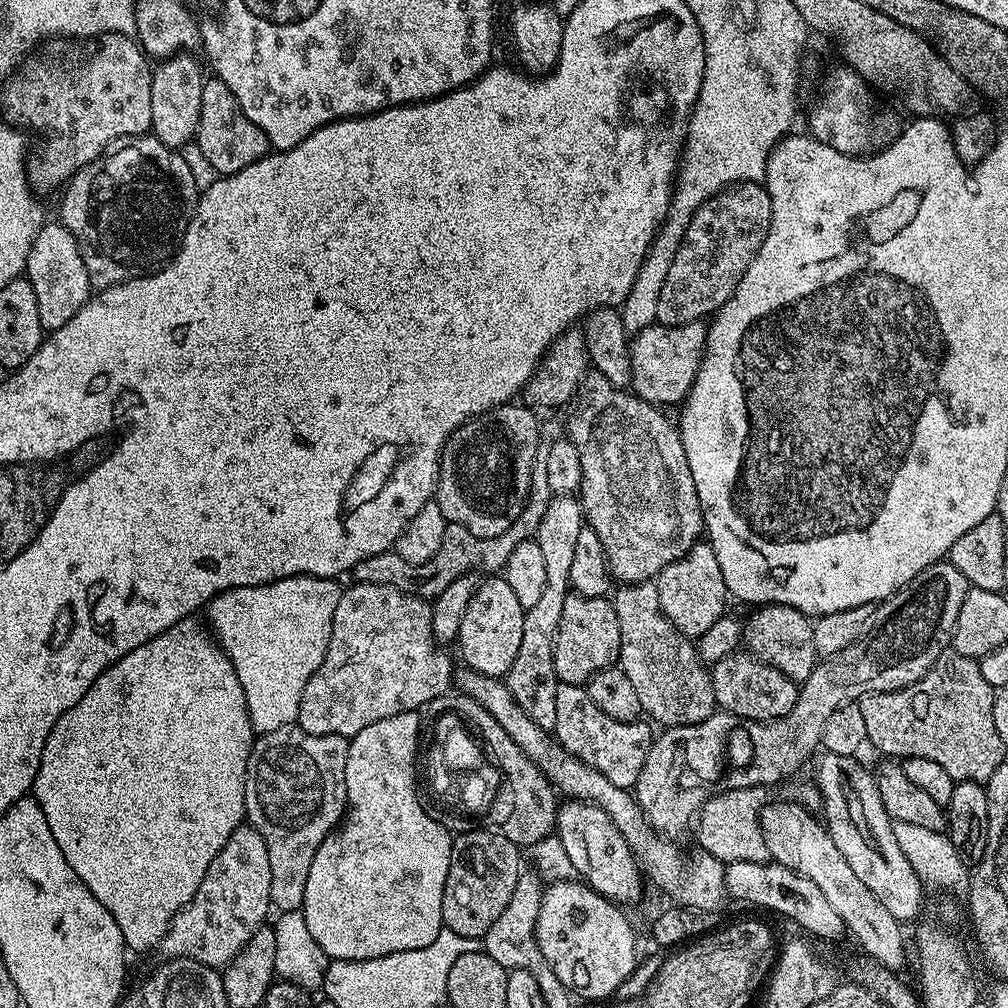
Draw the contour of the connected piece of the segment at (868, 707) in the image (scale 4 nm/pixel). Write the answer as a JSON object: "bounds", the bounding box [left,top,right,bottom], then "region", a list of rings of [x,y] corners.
{"bounds":[858,650,1006,784],"region":[[[948,650],[936,659],[935,666],[918,682],[896,692],[871,692],[860,697],[858,703],[862,719],[866,721],[867,743],[885,752],[888,755],[885,757],[931,758],[933,762],[940,763],[954,781],[973,780],[984,784],[1006,760],[1006,745],[1002,738],[998,738],[998,726],[994,726],[995,701],[996,692],[990,682],[982,678],[979,659]]]}

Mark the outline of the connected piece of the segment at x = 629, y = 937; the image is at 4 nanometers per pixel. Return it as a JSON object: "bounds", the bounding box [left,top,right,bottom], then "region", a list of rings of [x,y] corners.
{"bounds":[536,879,636,1000],"region":[[[571,879],[560,880],[552,885],[549,883],[544,889],[536,923],[538,950],[542,950],[542,958],[546,958],[558,982],[562,982],[569,992],[577,997],[585,996],[588,1000],[604,1000],[611,992],[618,991],[636,968],[636,932],[613,901],[600,896],[579,879]]]}

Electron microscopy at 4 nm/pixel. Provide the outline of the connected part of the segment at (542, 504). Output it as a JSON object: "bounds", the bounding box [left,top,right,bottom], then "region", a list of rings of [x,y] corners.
{"bounds":[354,458,553,602],"region":[[[538,458],[534,462],[528,500],[524,504],[522,514],[514,518],[510,530],[494,538],[478,538],[462,526],[447,523],[442,544],[428,562],[411,565],[410,562],[404,561],[395,550],[389,550],[382,554],[374,554],[374,558],[366,558],[366,562],[358,562],[354,570],[355,579],[366,584],[389,584],[398,590],[408,592],[411,596],[418,596],[422,600],[431,602],[438,594],[442,594],[442,590],[446,590],[446,586],[450,586],[450,582],[454,582],[454,578],[462,578],[469,574],[499,573],[506,566],[515,547],[535,537],[538,526],[542,522],[542,514],[546,514],[546,506],[552,501],[553,495],[550,482],[546,478],[546,462],[543,458]]]}

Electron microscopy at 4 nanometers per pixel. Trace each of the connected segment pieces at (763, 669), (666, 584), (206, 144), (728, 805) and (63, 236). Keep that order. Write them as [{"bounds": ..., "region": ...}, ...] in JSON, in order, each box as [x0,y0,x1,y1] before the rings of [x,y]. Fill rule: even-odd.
[{"bounds":[711,650,797,721],"region":[[[737,650],[711,665],[712,689],[717,709],[740,717],[741,721],[777,720],[796,705],[797,681],[786,678],[782,670],[774,670],[747,650]]]},{"bounds":[654,542,730,638],"region":[[[697,542],[685,556],[678,558],[678,562],[662,569],[659,576],[655,577],[654,583],[664,617],[683,636],[699,638],[725,615],[724,603],[730,600],[730,593],[722,578],[722,566],[718,566],[718,558],[712,545],[707,542]]]},{"bounds":[194,78,270,176],"region":[[[215,78],[205,79],[202,86],[202,114],[194,142],[220,176],[246,170],[246,166],[258,162],[270,152],[266,134],[258,126],[254,126],[254,122],[250,122],[250,118],[242,112],[238,98],[234,98],[234,94],[230,92],[230,86]]]},{"bounds":[694,788,770,864],"region":[[[735,788],[729,792],[720,792],[700,807],[694,821],[696,840],[703,851],[709,852],[725,864],[734,862],[765,862],[769,859],[766,850],[766,838],[762,838],[760,811],[770,803],[769,789]]]},{"bounds":[26,222,93,333],"region":[[[59,222],[45,223],[40,229],[38,238],[34,238],[34,246],[30,246],[26,278],[30,286],[34,286],[34,298],[38,298],[38,318],[42,318],[45,333],[58,330],[82,310],[82,306],[90,299],[93,291],[90,278],[86,274],[86,262],[82,262],[82,254],[78,250],[78,242],[70,230]]]}]

